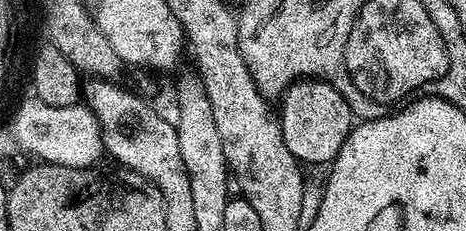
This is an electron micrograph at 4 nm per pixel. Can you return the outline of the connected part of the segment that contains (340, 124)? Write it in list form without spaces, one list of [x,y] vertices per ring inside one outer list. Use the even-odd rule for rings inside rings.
[[[300,80],[291,83],[291,87],[281,96],[282,102],[283,107],[277,111],[277,121],[285,148],[289,148],[301,164],[334,162],[337,152],[341,152],[341,144],[345,144],[353,129],[353,115],[345,96],[341,96],[341,92],[337,92],[330,82]]]

